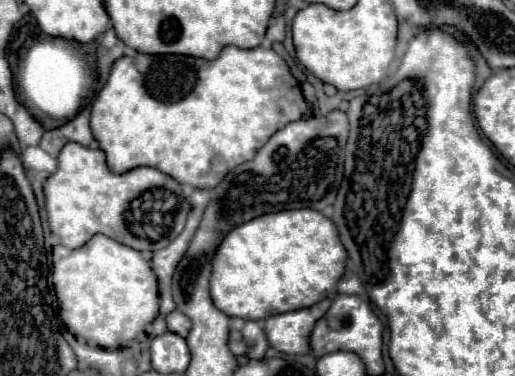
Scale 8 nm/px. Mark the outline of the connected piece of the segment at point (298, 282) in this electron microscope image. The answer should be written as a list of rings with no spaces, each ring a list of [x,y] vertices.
[[[291,209],[277,211],[271,215],[255,217],[247,223],[235,227],[235,231],[227,233],[227,239],[215,251],[209,291],[211,299],[215,299],[215,307],[229,317],[255,319],[261,321],[269,315],[279,315],[303,307],[311,307],[325,297],[333,297],[337,293],[337,281],[345,271],[347,251],[339,239],[339,231],[331,219],[315,209]]]

